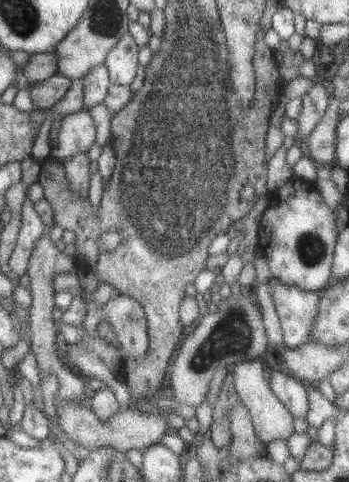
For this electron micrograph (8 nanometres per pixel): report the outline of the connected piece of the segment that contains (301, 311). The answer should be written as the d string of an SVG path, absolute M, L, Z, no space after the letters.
M272 279L269 292L282 327L283 347L296 349L310 342L310 331L314 329L320 293L284 285Z

